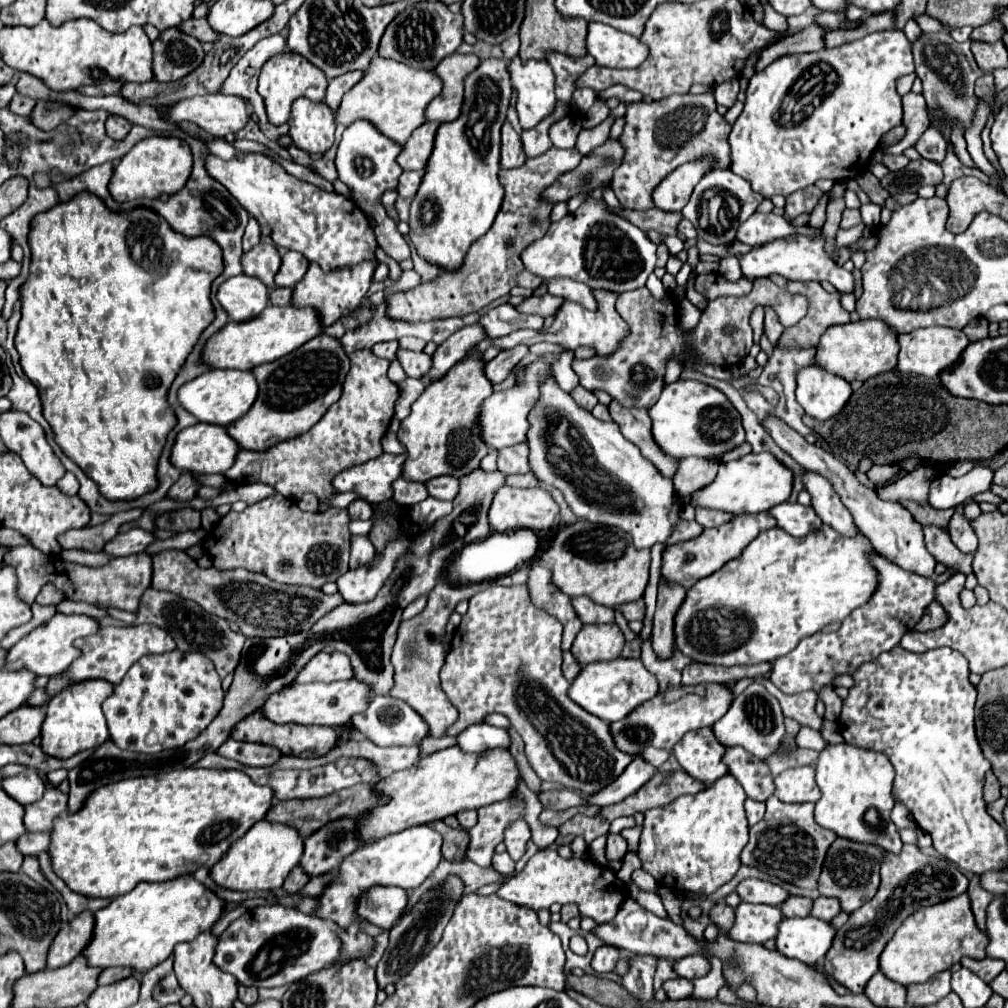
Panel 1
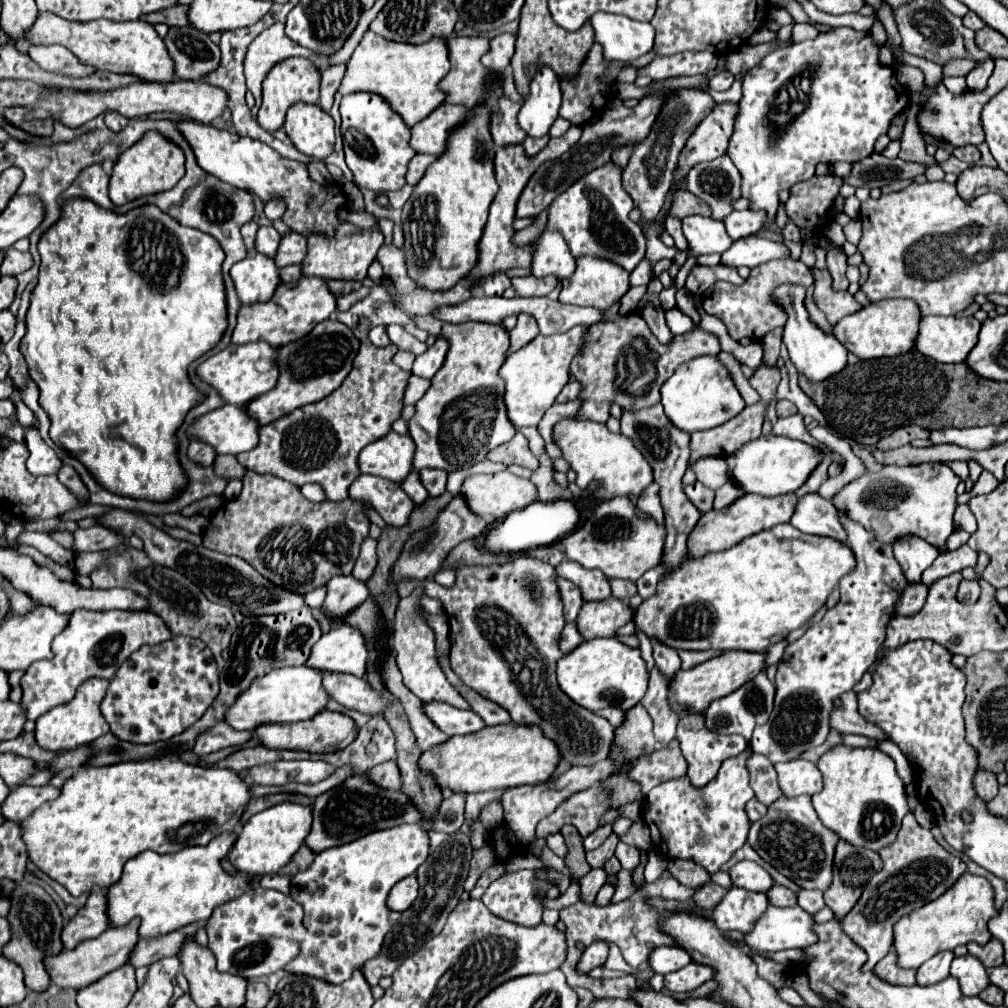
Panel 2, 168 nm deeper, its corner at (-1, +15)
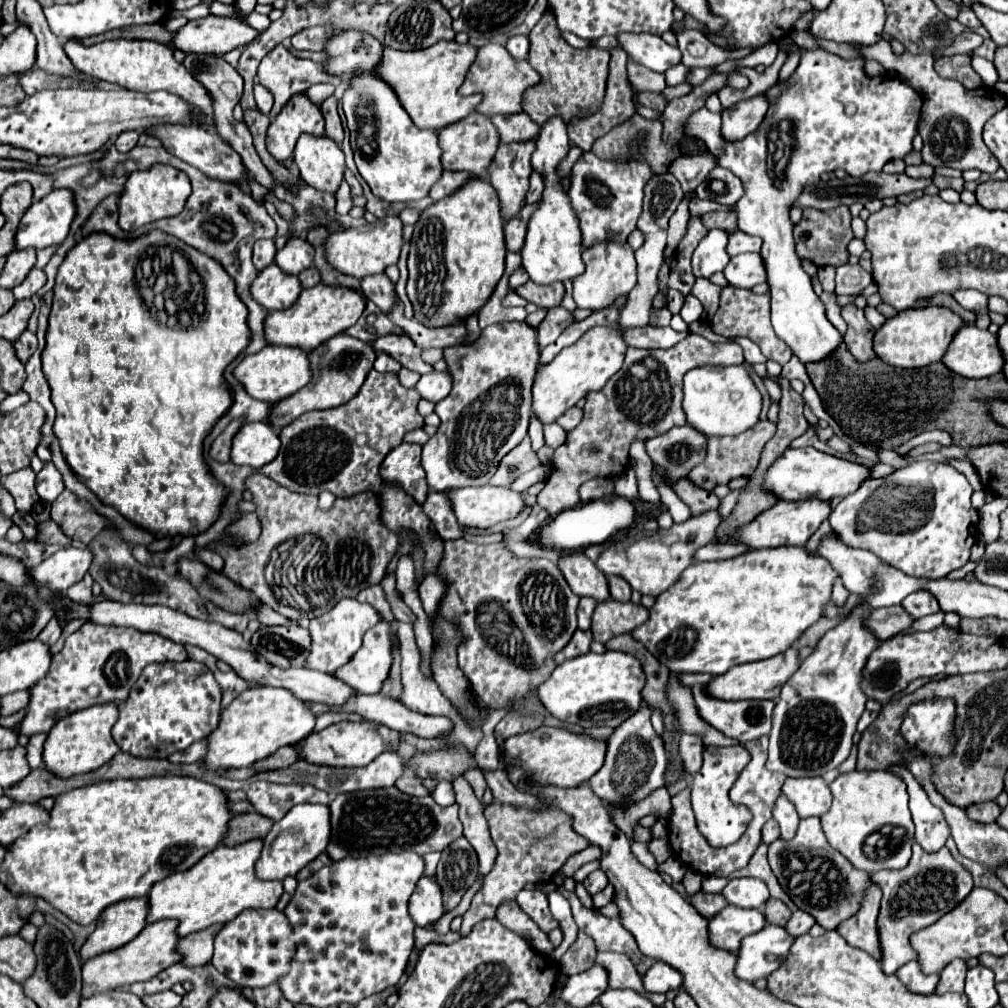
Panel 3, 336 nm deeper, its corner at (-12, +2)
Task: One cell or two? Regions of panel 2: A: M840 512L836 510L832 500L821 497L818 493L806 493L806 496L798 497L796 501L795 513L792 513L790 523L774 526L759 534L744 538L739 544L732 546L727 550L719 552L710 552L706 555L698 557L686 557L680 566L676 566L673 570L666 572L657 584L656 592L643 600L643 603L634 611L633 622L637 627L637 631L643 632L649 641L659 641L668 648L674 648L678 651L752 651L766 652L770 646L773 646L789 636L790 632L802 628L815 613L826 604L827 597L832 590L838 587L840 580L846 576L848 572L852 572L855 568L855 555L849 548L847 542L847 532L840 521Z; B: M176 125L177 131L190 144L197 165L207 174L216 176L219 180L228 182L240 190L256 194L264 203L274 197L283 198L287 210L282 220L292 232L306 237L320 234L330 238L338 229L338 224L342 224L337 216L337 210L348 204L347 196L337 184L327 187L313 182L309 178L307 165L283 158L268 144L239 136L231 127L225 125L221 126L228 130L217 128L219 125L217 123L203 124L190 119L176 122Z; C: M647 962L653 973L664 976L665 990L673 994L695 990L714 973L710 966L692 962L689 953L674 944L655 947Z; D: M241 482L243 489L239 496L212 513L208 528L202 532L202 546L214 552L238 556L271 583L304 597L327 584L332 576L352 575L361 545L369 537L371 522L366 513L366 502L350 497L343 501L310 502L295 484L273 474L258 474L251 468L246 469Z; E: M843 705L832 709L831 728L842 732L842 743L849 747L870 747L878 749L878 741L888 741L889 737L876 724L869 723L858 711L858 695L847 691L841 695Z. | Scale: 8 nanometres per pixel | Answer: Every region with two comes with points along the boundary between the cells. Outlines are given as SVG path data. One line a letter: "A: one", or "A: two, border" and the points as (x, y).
A: two, border (789, 524), (801, 532), (833, 537), (845, 543)
B: one
C: two, border (691, 960), (679, 969), (667, 973), (664, 977)
D: one
E: two, border (842, 735), (852, 733), (877, 741)

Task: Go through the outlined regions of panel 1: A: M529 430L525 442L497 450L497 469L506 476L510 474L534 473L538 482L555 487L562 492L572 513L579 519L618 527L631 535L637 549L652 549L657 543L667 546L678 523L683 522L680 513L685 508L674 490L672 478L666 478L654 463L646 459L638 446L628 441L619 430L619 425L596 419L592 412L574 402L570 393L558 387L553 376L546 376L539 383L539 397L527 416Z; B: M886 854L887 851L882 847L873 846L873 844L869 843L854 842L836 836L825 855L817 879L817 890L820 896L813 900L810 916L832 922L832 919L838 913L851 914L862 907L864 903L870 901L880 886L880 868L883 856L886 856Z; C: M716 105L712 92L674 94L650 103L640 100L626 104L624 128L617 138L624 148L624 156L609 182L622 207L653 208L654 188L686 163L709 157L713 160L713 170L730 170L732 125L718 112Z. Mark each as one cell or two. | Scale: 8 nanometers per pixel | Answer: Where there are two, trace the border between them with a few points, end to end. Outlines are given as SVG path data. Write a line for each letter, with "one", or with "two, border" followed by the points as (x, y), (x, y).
A: two, border (526, 441), (528, 448), (527, 461), (531, 471)
B: two, border (820, 896), (835, 897), (840, 904), (841, 911)
C: one

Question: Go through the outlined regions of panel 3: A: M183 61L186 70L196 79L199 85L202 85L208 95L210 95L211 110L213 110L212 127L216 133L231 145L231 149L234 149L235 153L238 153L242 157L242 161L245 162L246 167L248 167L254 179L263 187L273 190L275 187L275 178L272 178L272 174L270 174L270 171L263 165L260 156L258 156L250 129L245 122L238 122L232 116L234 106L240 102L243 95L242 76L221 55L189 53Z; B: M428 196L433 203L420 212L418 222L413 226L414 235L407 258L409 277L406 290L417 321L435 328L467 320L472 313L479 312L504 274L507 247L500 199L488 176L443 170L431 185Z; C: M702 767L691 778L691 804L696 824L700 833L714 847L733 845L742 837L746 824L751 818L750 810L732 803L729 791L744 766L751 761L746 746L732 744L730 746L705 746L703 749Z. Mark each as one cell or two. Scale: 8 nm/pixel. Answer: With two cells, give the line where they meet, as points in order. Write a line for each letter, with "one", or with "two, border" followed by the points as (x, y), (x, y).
A: one
B: two, border (473, 177), (469, 177), (453, 191), (433, 202)
C: one

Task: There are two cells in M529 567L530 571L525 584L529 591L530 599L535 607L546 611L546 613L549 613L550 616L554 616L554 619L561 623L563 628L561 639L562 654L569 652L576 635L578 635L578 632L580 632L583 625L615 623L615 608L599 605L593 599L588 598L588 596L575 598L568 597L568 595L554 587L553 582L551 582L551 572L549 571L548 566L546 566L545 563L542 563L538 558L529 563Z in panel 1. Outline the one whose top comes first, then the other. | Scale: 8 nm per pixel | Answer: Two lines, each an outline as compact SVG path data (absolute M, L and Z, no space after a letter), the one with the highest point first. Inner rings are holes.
M536 558L529 563L530 571L525 582L530 599L538 609L554 616L563 628L561 652L566 653L572 647L573 641L582 629L583 623L574 612L571 598L559 591L551 582L551 572L545 563Z
M588 596L571 598L571 602L576 616L582 621L583 625L615 623L615 608L599 605Z

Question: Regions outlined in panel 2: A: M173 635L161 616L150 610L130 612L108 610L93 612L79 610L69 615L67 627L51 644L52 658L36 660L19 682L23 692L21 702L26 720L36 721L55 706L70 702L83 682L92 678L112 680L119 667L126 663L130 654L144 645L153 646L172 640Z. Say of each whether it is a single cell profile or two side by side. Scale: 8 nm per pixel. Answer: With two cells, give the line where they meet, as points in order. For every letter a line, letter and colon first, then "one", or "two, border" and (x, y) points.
A: one

